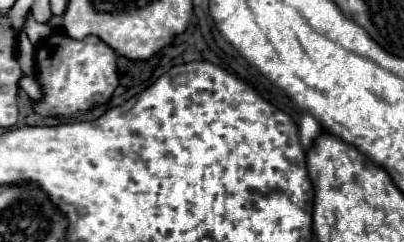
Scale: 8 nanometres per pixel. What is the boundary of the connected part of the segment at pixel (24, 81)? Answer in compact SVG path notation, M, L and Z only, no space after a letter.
M23 75L21 79L19 79L19 87L21 89L25 89L25 93L33 99L33 103L37 103L37 101L41 101L43 99L43 87L39 85L39 81L37 81L37 77L27 77L27 75Z

